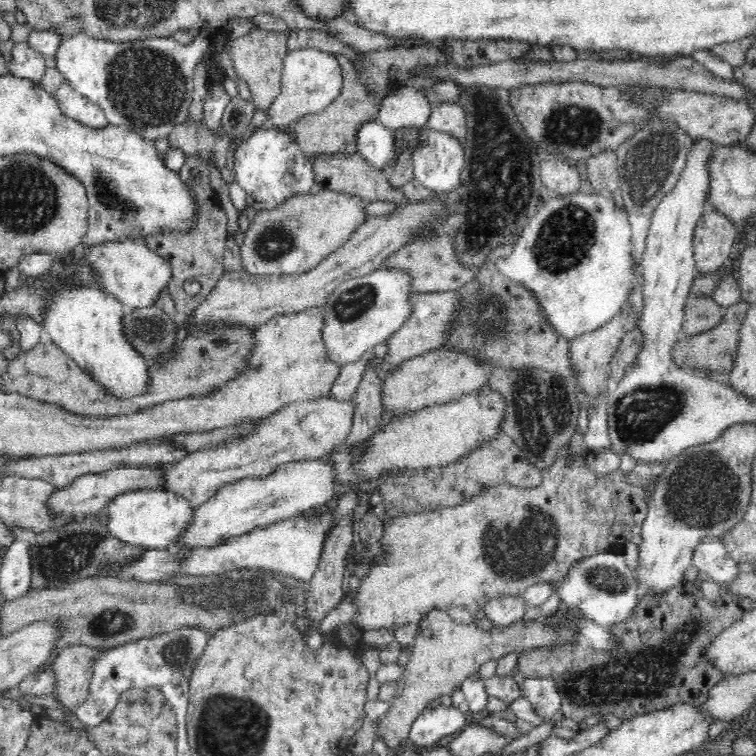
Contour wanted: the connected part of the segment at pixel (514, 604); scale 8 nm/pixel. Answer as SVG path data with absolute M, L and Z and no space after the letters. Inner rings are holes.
M502 596L502 598L490 600L483 609L486 618L494 624L494 627L502 630L508 629L508 626L512 626L518 620L523 620L525 607L523 597Z

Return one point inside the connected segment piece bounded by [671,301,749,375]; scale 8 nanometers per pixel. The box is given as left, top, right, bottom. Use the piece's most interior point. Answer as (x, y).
(713, 351)

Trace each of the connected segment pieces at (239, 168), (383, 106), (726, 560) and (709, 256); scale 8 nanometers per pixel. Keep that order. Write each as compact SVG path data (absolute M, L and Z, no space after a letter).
M270 126L252 130L236 146L230 167L235 182L246 192L249 203L257 208L274 208L294 193L305 193L315 188L312 162L302 153L290 130L281 131Z
M402 88L381 100L377 120L392 130L410 125L424 125L428 120L430 107L424 90Z
M705 539L696 546L693 566L708 574L720 587L732 584L738 576L738 564L730 557L726 545L718 539Z
M711 208L705 211L693 238L697 272L707 273L727 264L736 240L734 222L720 211Z

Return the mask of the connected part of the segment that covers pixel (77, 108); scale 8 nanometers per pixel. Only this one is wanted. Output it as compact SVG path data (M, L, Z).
M68 81L60 84L53 98L57 100L60 110L66 116L94 128L102 129L108 126L104 111L97 104L90 102L90 99L72 89Z

